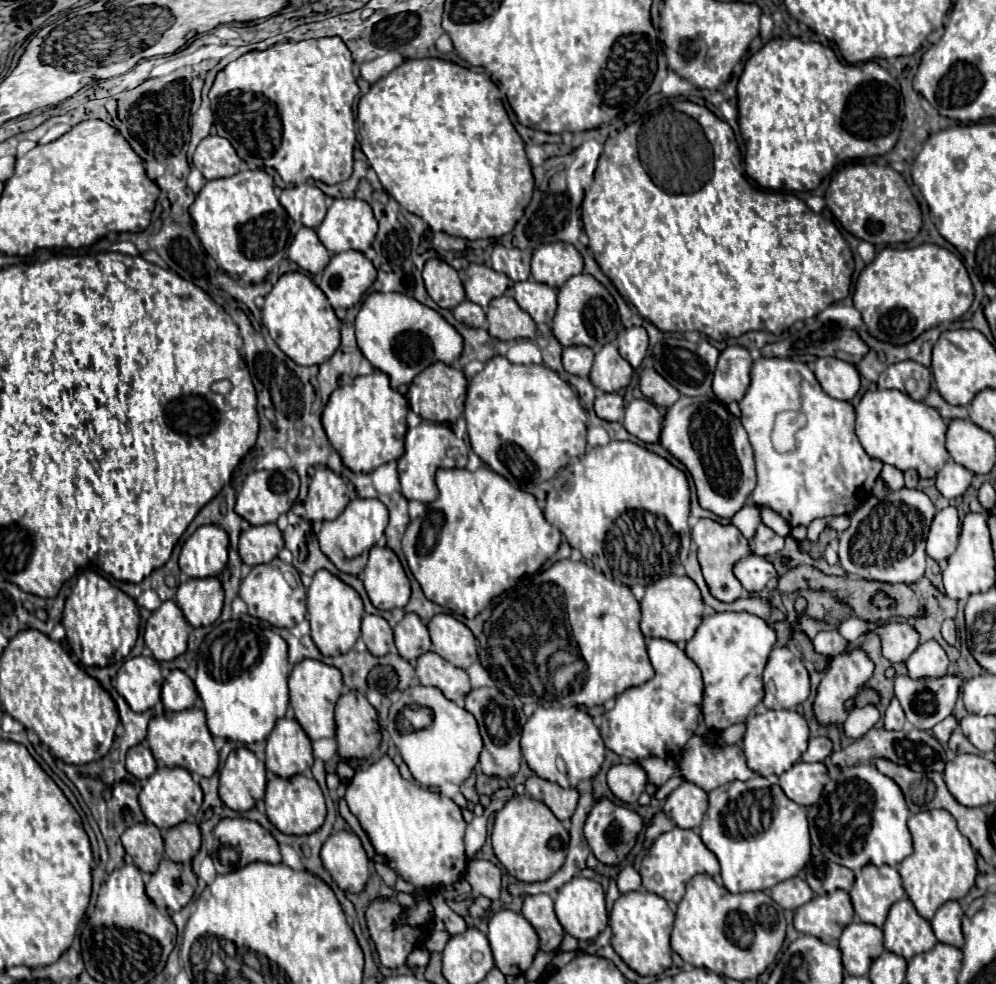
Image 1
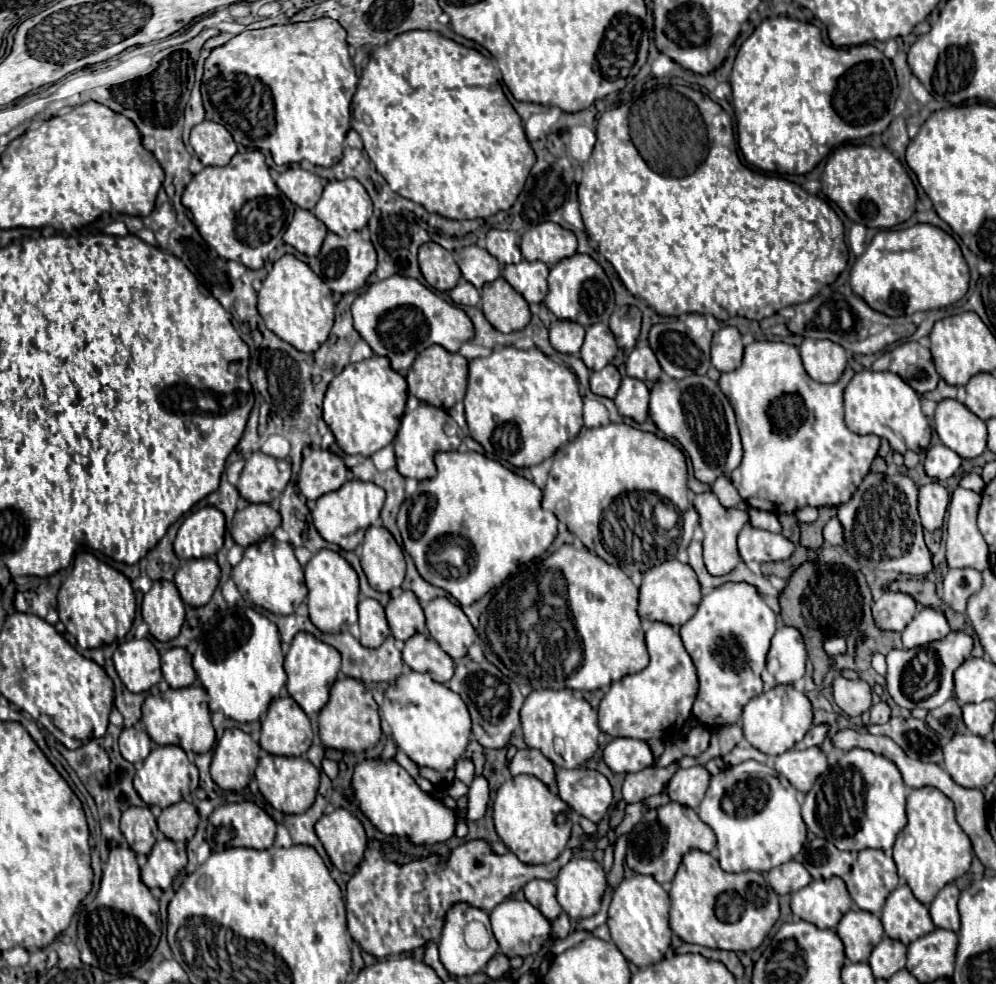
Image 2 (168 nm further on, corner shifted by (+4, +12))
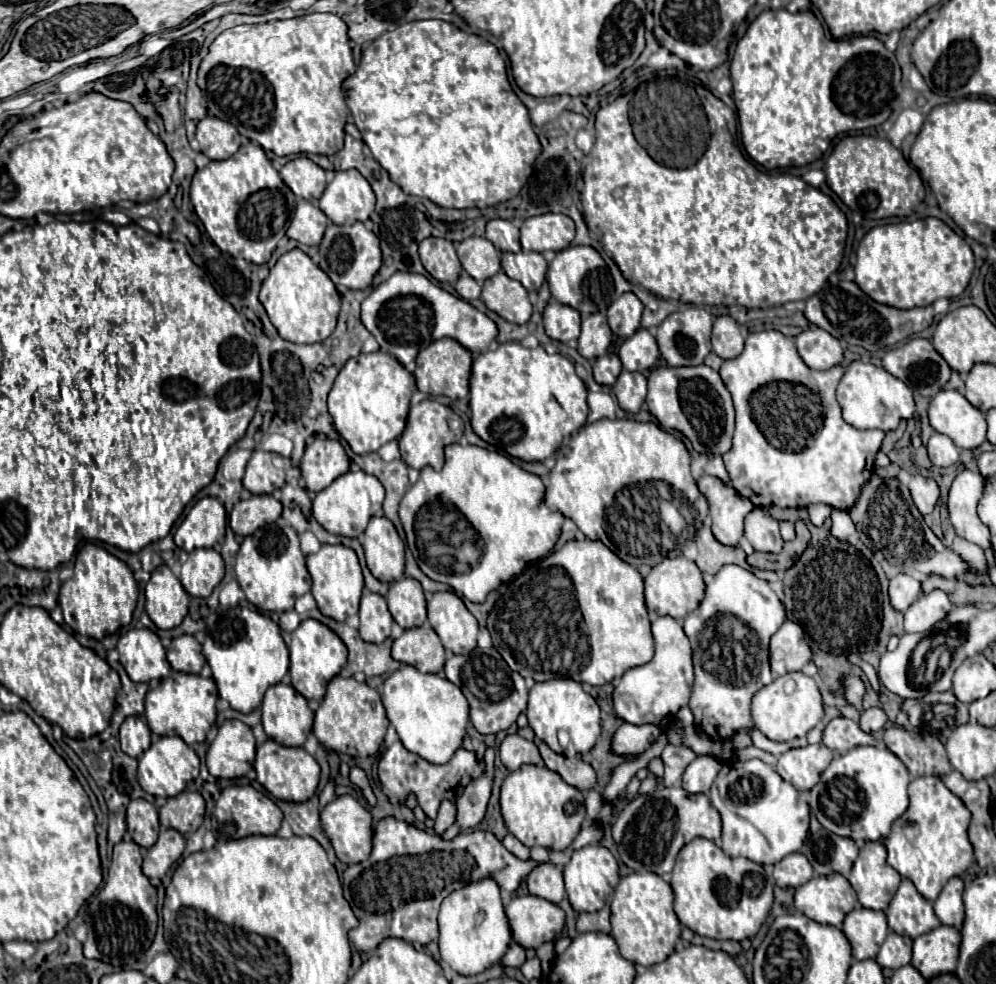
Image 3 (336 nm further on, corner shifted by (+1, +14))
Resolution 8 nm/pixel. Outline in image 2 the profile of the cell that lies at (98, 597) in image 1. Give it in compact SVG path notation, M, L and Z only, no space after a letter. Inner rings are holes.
M78 552L72 572L62 582L58 592L58 614L66 630L76 638L82 650L100 648L122 640L132 628L136 598L130 580L118 570L102 564L92 552Z

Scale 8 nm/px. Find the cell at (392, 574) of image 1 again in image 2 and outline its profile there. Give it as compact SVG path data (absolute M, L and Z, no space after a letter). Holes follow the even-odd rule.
M370 526L360 546L360 564L370 582L378 592L390 592L400 588L406 574L406 562L402 548L384 526Z

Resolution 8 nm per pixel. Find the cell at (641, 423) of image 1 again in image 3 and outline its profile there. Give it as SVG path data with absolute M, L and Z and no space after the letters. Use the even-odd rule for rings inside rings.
M623 370L613 386L615 390L615 396L619 400L619 406L625 410L625 412L639 412L641 404L645 402L645 396L647 396L647 380L641 372L629 372L629 370Z

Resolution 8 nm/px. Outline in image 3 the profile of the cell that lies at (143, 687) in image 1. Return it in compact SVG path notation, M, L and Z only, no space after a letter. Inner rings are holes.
M131 628L121 634L117 650L121 654L119 662L133 682L165 678L171 672L171 664L165 658L163 644L159 636L149 628Z

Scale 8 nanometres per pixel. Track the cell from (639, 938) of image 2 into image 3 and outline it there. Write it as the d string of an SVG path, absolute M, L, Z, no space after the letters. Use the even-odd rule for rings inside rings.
M635 872L621 878L611 900L611 924L621 956L641 966L663 962L681 936L681 924L673 912L673 890L661 876L651 872Z

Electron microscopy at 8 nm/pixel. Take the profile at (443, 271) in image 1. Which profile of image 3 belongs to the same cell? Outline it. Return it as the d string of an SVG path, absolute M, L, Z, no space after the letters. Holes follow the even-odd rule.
M425 238L419 244L419 256L425 270L439 282L455 282L461 274L461 262L455 254L455 248L445 238Z

